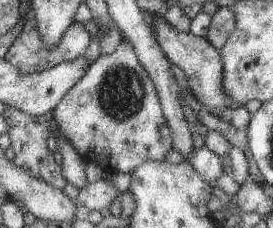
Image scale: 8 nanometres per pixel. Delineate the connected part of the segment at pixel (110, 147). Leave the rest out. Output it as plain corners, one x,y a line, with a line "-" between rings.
124,39
112,53
99,55
90,63
81,81
53,110
58,138
70,142
84,161
93,162
107,174
130,174
142,162
162,162
170,150
170,128
156,84

